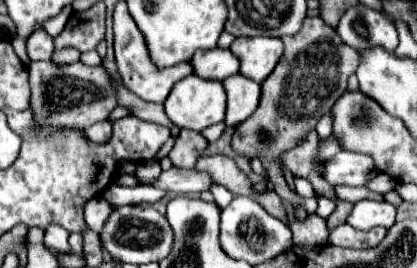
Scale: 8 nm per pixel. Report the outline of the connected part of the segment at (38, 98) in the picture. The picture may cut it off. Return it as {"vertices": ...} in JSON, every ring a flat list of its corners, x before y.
{"vertices":[[35,61,29,65,31,81,31,111,35,123,39,125,61,125,75,127,85,133,85,127,105,121,117,107,117,89,107,71,97,67,87,67,81,61,73,65,57,67,51,61]]}

